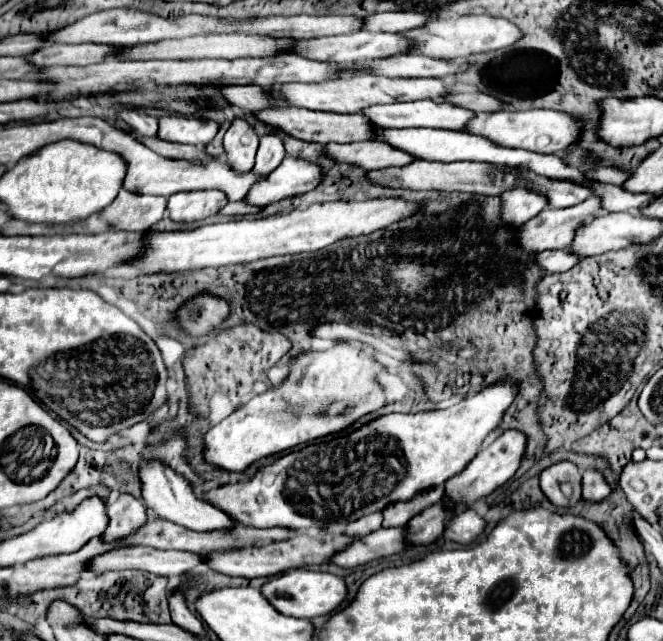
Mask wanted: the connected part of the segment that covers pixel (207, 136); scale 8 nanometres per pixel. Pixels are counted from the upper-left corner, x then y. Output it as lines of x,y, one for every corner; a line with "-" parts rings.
163,116
159,118
159,138
179,144
207,144
217,134
219,126
213,120
195,116

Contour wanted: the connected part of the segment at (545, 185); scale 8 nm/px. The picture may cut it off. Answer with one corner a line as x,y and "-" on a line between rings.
527,176
527,186
539,186
547,198
551,198
551,206
555,208
569,208
587,200
593,192
587,186
577,186
573,182
551,182
549,178
541,176

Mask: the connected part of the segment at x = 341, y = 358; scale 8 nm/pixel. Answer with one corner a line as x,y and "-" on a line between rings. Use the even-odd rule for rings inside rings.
335,342
329,350
309,350
297,354
291,364
291,372
281,386
269,388
267,392
251,398
247,404
241,404
233,414
203,436
205,462
221,470
243,472
261,458
349,428
361,418
361,404
377,404
377,410
387,404
385,392
377,384
377,374
383,370
385,366
379,360
347,342
-
337,400
345,400
349,404
349,412
335,418
323,418
319,414
321,408
-
289,406
303,406
303,410
287,414

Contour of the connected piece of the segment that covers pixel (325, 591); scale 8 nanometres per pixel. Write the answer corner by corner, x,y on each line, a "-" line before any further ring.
307,568
287,570
285,574
265,582
259,590
279,614
293,616
293,618
315,618
315,616
331,614
347,596
347,586
343,578
333,576
329,572
313,572

